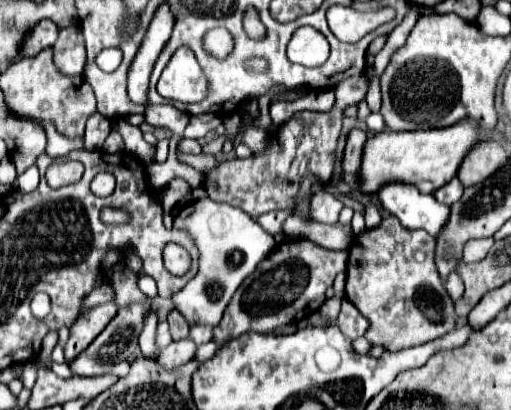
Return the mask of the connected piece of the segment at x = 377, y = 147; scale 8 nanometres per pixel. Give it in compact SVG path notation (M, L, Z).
M473 120L469 122L457 122L457 126L441 128L441 130L419 130L419 132L379 132L371 138L367 138L363 146L361 156L361 168L357 172L359 184L357 190L363 194L377 194L385 184L391 182L405 182L413 184L425 194L435 192L443 184L447 184L455 174L457 166L461 164L461 158L469 152L469 148L485 140L489 134L483 132Z

